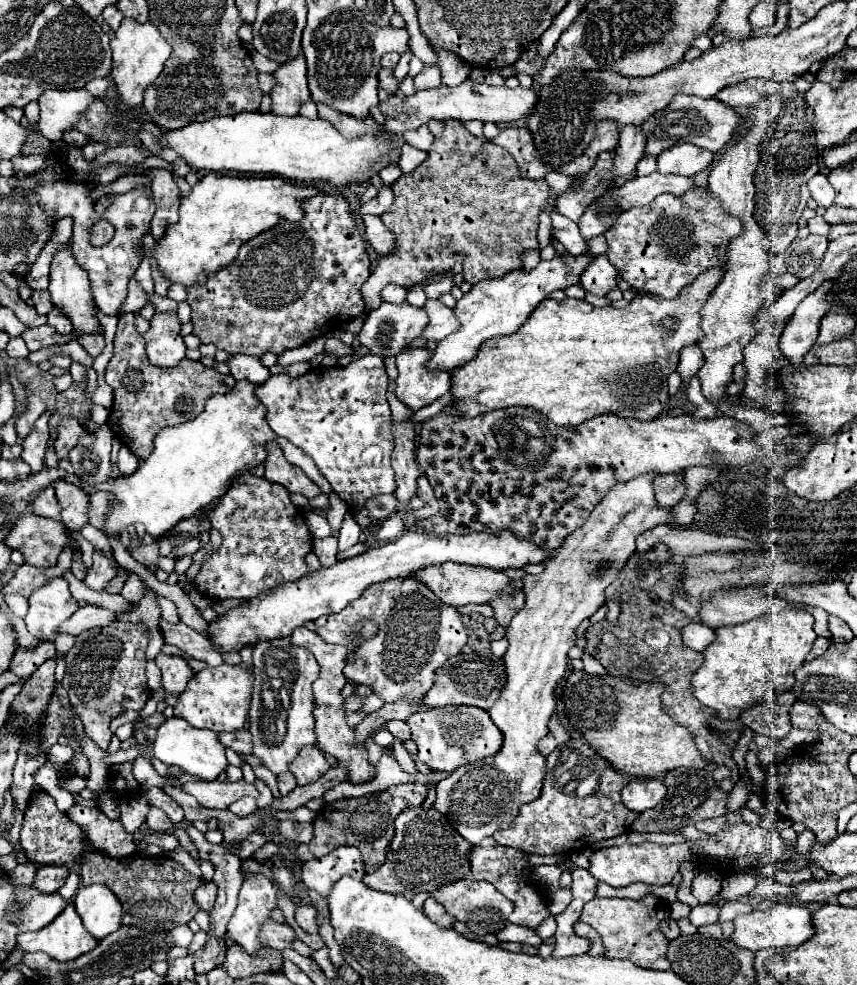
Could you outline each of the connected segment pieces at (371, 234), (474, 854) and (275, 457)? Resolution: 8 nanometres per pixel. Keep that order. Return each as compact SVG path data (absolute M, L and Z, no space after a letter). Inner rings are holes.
M363 215L363 221L365 221L365 233L367 233L369 245L379 255L391 255L395 249L395 235L375 215Z
M485 837L479 845L471 847L471 851L469 851L469 863L471 863L473 879L477 879L477 881L489 881L499 893L503 893L507 899L513 901L515 911L513 911L513 915L509 915L509 923L535 929L545 917L551 915L545 899L533 887L535 885L535 881L533 881L533 869L535 867L529 863L527 853L517 851L517 849L509 849L505 845L499 845L493 837Z
M275 441L267 443L265 479L273 481L273 483L279 483L279 485L287 487L291 493L299 493L299 495L303 495L307 499L317 497L321 493L321 489L297 465L291 465L283 457L283 451Z

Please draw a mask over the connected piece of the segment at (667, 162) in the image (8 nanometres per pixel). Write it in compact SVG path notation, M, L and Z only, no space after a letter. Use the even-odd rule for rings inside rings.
M679 143L675 147L665 149L659 155L657 171L663 175L685 175L691 177L713 163L713 153L705 151L691 143Z

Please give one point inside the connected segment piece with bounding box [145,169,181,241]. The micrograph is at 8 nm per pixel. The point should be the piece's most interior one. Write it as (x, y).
(165, 194)

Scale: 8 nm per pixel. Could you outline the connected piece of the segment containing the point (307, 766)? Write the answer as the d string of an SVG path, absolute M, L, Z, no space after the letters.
M303 747L293 763L289 763L289 771L295 775L299 785L307 785L317 781L329 769L327 759L319 751L319 747Z

